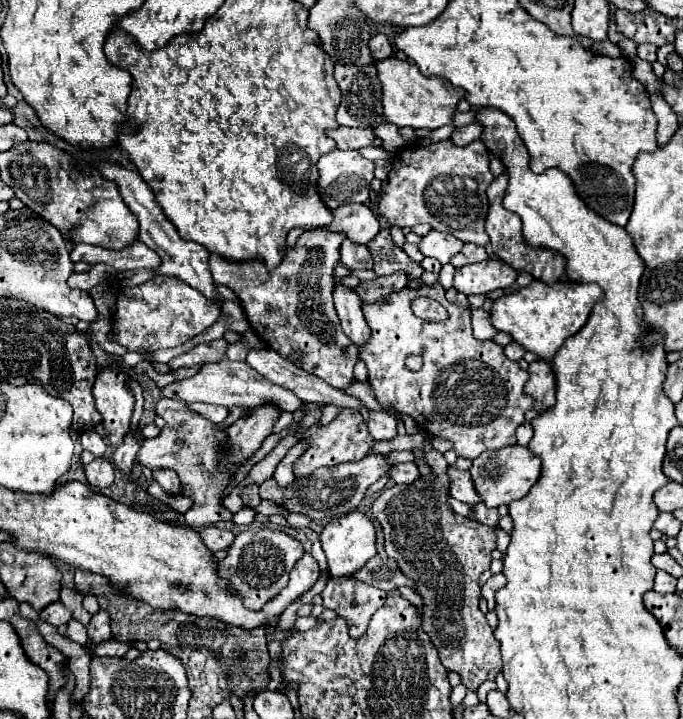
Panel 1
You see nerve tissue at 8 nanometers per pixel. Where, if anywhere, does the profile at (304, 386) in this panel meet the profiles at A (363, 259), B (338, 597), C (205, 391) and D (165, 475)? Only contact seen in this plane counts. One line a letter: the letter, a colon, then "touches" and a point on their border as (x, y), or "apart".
A: apart
B: apart
C: touches (274, 382)
D: apart

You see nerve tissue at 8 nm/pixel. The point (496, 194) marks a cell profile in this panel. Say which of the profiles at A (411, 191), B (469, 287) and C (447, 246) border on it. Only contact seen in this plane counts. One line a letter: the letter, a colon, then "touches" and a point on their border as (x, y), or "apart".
A: touches (487, 212)
B: touches (508, 264)
C: apart

